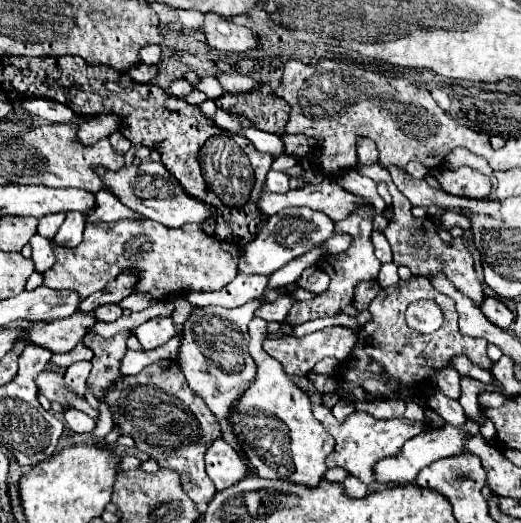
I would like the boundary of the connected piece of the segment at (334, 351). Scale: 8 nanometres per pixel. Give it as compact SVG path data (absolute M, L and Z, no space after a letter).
M332 326L332 328L324 328L324 330L318 330L314 334L308 334L308 336L302 336L302 338L296 338L296 336L280 336L280 338L266 338L264 340L264 350L276 358L284 370L292 376L304 376L306 372L310 372L316 362L320 362L322 358L330 356L330 358L336 358L336 360L346 360L354 348L354 342L358 340L358 332L352 330L352 328L344 328L344 326Z

